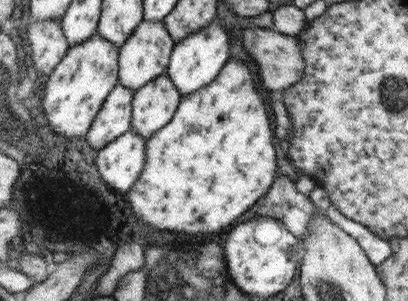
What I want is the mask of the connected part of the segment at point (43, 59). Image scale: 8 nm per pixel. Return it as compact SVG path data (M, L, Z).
M28 20L27 41L30 43L31 59L38 75L51 75L70 51L70 43L59 20Z

